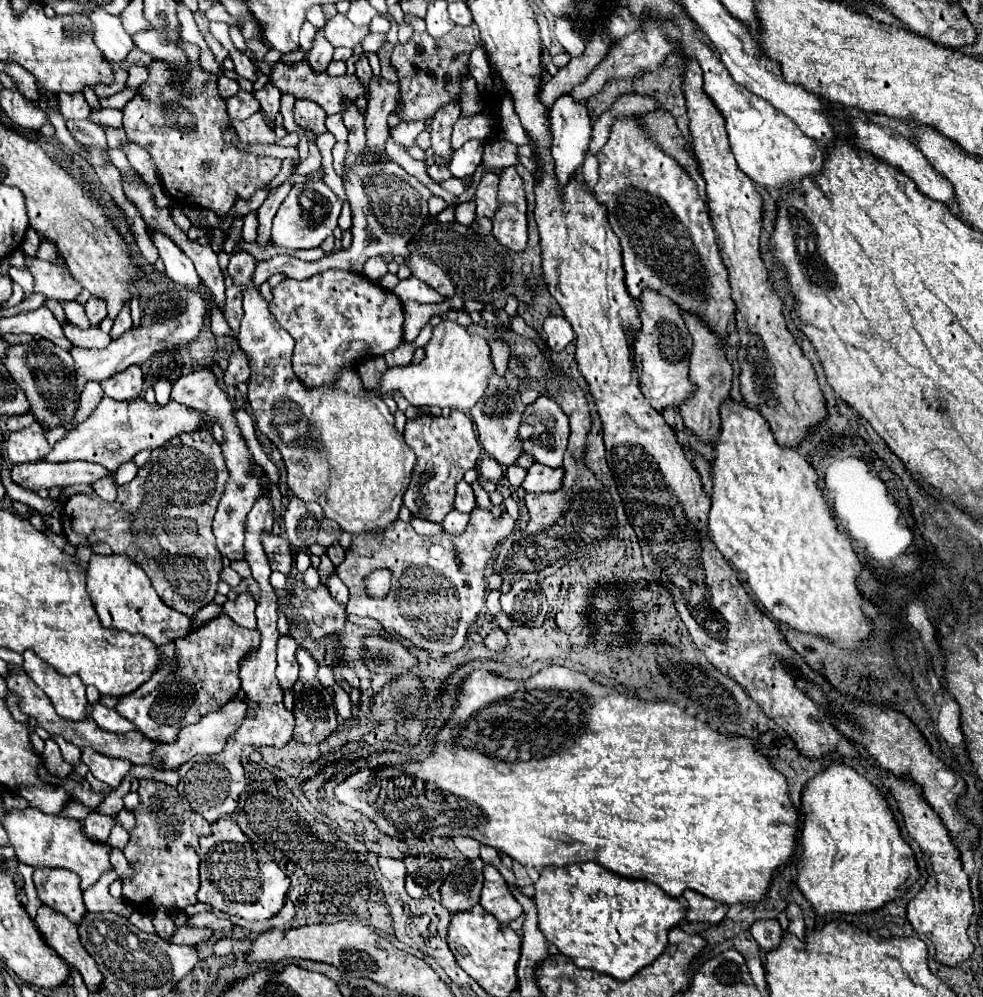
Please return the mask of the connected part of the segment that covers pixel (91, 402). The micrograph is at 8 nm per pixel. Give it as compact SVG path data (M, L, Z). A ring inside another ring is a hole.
M88 381L86 385L84 385L84 391L80 393L80 397L82 397L82 405L80 405L80 413L76 415L76 423L80 423L80 421L84 421L94 409L96 409L96 405L100 403L100 399L102 399L102 389L100 389L100 385L98 383L94 383L94 381Z

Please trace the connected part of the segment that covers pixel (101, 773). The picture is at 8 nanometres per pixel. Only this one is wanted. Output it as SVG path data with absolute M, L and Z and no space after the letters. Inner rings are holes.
M92 749L82 751L82 761L88 765L88 769L92 771L92 775L96 779L100 779L102 783L110 785L112 789L116 789L122 783L122 779L126 777L126 773L132 767L130 761L104 757L104 755L100 755L100 753L92 751Z

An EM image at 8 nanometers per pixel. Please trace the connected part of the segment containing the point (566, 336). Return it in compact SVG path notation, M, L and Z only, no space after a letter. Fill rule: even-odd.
M552 315L544 321L544 339L552 351L562 351L574 339L574 331L564 317Z

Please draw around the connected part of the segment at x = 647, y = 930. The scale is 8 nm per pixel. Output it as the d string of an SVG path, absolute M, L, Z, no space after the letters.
M594 861L566 865L560 869L542 869L540 879L534 883L534 889L538 927L548 939L548 943L556 945L558 951L568 955L578 967L606 973L618 981L628 981L642 967L650 965L666 949L668 931L680 925L686 915L686 907L682 905L682 901L668 897L660 887L648 881L618 877L612 871L606 871L602 865L596 865Z

